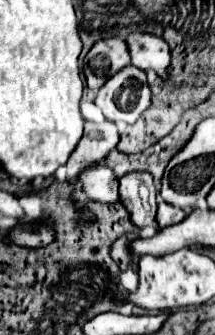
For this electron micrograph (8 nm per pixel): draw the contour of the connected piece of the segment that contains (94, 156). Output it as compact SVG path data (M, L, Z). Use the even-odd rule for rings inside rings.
M85 122L85 134L67 162L67 182L77 184L77 180L89 166L103 164L109 152L117 146L117 142L119 134L113 122L103 124Z

